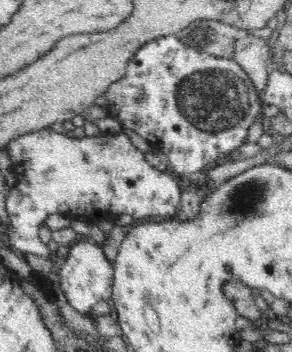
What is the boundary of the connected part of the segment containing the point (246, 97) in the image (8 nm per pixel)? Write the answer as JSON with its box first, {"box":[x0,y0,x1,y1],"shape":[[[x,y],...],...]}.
{"box":[104,35,263,176],"shape":[[[176,35],[142,45],[128,61],[124,77],[104,95],[110,117],[166,154],[173,170],[187,176],[222,165],[219,156],[240,146],[250,149],[244,139],[263,109],[260,93],[236,60],[188,47]]]}

